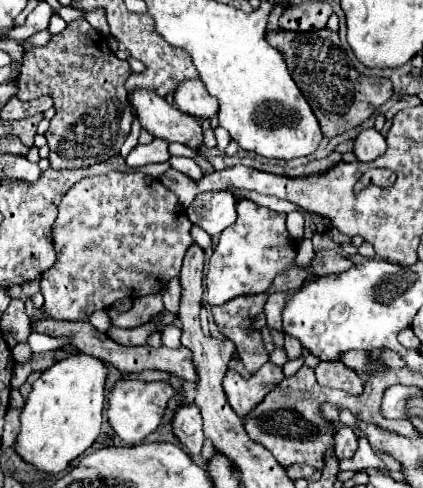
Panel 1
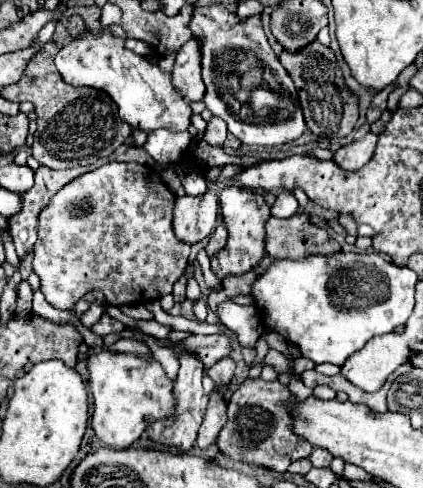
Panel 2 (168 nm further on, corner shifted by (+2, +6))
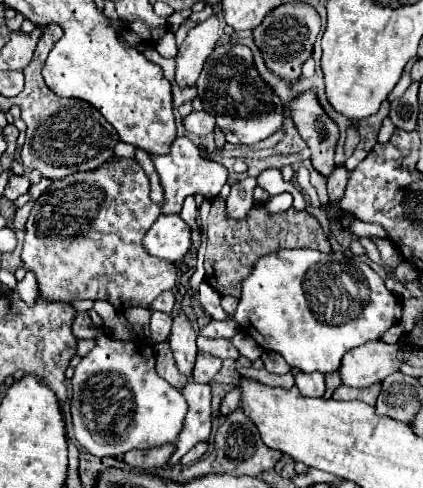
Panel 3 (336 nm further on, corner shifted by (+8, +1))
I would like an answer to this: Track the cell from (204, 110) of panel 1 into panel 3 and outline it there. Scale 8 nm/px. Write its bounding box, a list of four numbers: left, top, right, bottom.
[176,15,220,89]

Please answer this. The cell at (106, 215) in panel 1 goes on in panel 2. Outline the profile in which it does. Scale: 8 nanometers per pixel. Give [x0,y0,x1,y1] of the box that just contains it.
[32,162,190,310]

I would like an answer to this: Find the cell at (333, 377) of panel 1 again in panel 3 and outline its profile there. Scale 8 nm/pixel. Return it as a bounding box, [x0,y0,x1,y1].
[294,373,324,397]

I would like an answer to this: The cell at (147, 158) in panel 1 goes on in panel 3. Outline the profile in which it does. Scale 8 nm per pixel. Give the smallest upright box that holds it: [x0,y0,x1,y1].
[152,137,228,213]

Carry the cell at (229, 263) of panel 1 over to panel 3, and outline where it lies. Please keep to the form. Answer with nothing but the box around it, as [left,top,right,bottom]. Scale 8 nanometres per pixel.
[226,177,256,219]

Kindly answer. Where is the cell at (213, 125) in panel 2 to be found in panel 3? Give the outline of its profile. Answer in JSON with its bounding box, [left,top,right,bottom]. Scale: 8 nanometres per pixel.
[182,111,216,137]

